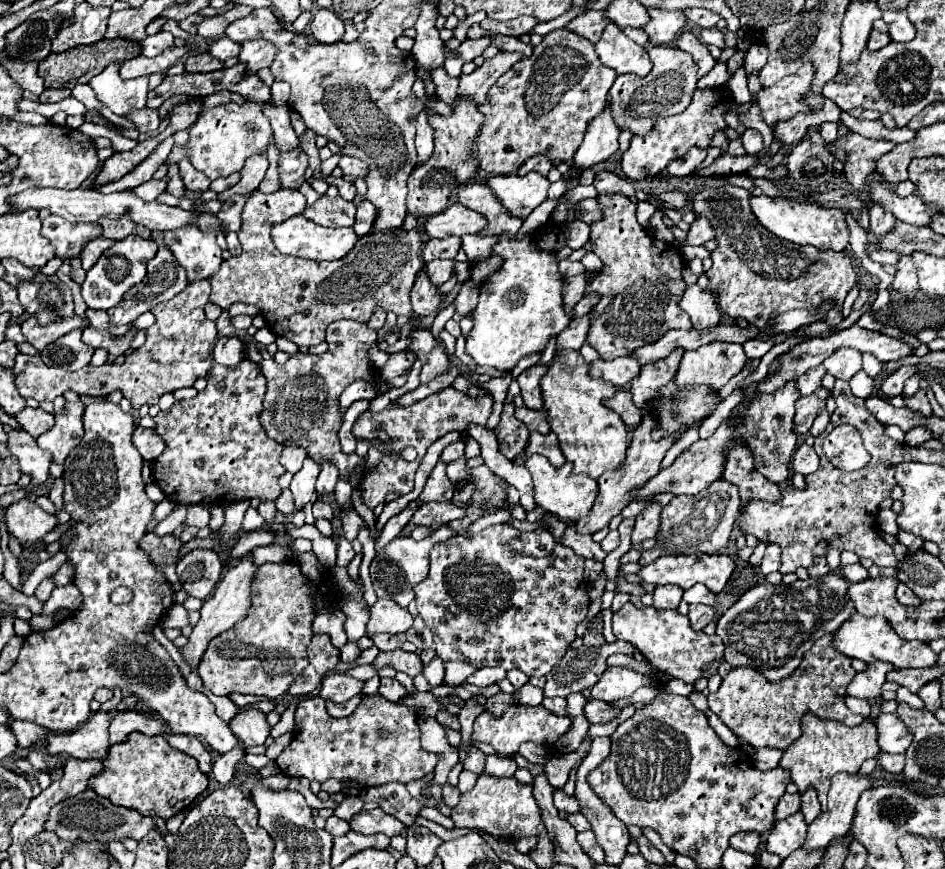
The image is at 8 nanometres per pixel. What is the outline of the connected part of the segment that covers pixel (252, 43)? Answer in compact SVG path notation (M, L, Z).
M246 40L242 44L242 54L238 56L240 62L246 62L248 74L256 74L260 68L268 68L276 56L274 44L268 40Z

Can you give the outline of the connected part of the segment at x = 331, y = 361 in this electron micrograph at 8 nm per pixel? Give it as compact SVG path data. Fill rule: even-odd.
M338 320L330 324L326 332L328 350L320 356L298 352L290 356L286 364L276 364L272 358L262 362L266 396L264 410L260 412L260 424L272 440L306 448L308 456L318 464L324 460L334 460L340 470L340 478L348 480L350 472L360 464L360 458L356 454L348 456L340 450L338 430L342 426L342 416L338 412L338 398L354 380L372 380L376 376L376 370L368 360L368 348L376 344L376 330L368 328L366 322Z

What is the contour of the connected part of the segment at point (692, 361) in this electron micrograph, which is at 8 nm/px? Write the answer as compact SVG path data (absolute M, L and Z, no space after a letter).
M714 342L708 346L702 346L698 350L684 352L676 384L710 384L714 390L720 390L732 376L736 376L744 364L746 354L740 344L724 344Z

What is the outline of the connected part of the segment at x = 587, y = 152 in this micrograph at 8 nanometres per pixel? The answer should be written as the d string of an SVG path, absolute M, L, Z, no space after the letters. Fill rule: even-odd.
M606 106L606 112L602 112L602 116L596 116L594 120L590 120L590 128L584 136L584 142L574 156L574 166L578 170L590 168L598 162L604 162L612 154L616 154L618 134L620 130L610 116L610 106Z

